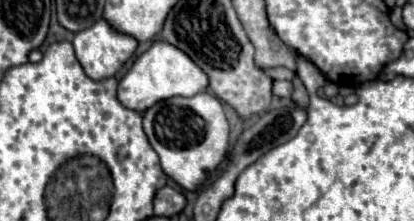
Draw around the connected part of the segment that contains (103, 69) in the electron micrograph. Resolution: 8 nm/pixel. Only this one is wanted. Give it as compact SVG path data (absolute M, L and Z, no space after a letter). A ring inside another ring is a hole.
M99 20L91 28L75 34L73 48L79 64L91 80L107 80L133 56L137 40L111 30L105 20Z

